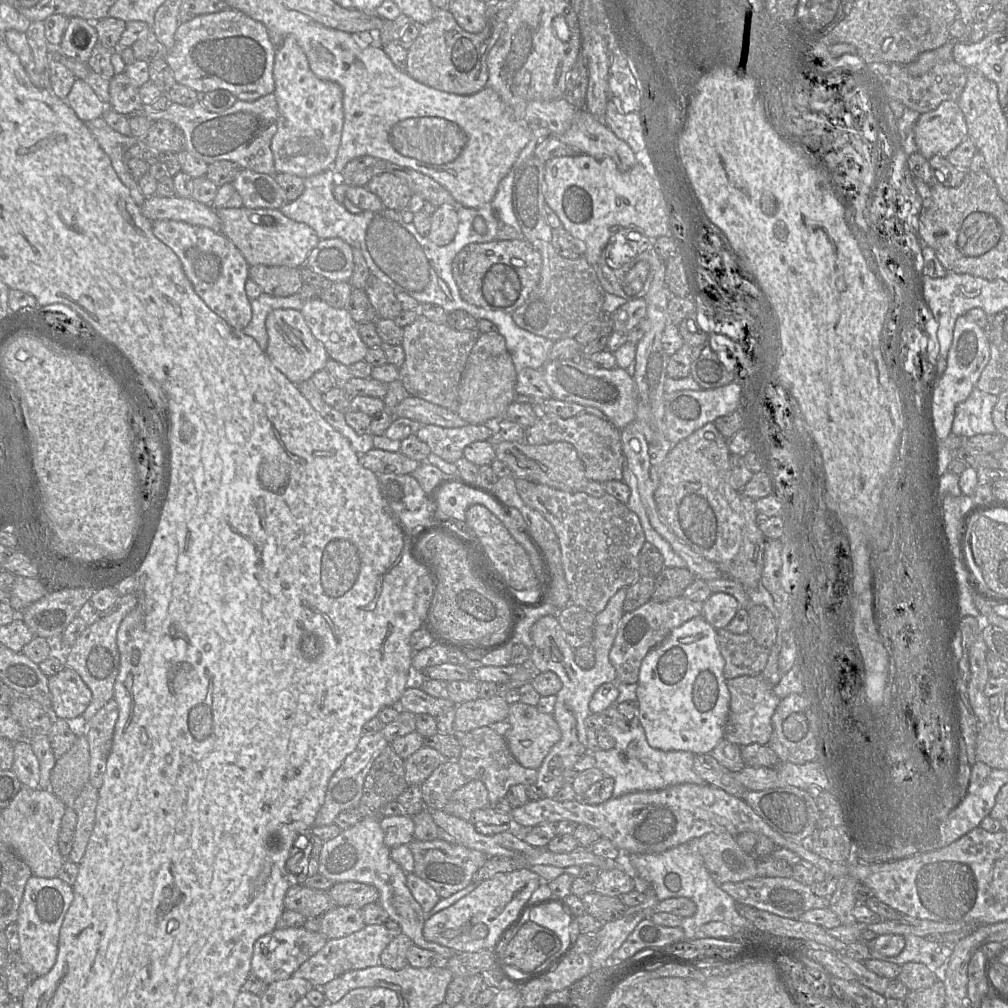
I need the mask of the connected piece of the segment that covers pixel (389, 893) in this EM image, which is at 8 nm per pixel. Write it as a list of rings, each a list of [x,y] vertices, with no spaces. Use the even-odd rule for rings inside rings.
[[[363,817],[354,826],[342,830],[337,837],[323,843],[318,873],[336,883],[354,881],[375,886],[379,891],[378,903],[389,917],[399,924],[400,931],[407,935],[415,946],[433,951],[440,961],[448,960],[457,952],[430,942],[423,936],[425,913],[407,886],[407,873],[391,858],[390,850],[384,843],[380,817]]]

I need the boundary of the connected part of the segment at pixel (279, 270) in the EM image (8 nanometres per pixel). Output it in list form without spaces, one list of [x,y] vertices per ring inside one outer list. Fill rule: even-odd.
[[[257,264],[249,267],[249,278],[257,283],[263,293],[275,297],[296,294],[301,288],[300,268]]]

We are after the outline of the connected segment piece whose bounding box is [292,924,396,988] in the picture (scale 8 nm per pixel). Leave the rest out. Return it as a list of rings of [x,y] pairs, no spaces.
[[[382,924],[366,925],[364,928],[342,938],[328,939],[326,944],[292,974],[308,980],[314,988],[321,988],[336,977],[352,970],[364,969],[380,964],[380,955],[393,940],[393,932]]]

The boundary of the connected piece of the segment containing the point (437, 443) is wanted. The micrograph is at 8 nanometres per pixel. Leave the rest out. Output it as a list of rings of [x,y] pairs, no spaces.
[[[422,425],[416,436],[428,445],[431,453],[449,463],[463,457],[464,449],[477,441],[491,441],[494,425],[465,425],[446,428],[436,425]]]

